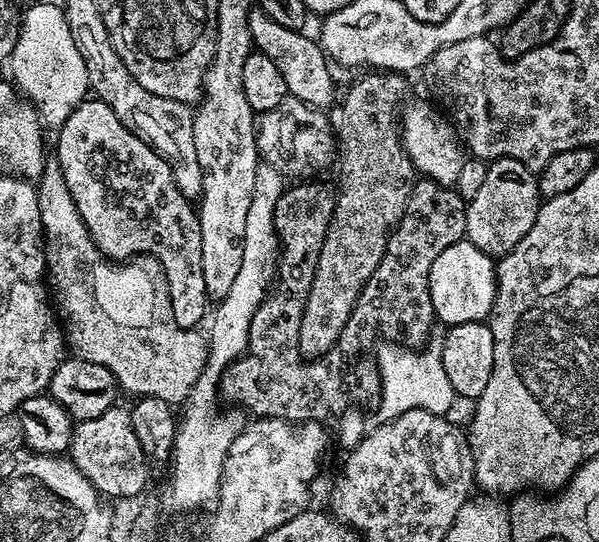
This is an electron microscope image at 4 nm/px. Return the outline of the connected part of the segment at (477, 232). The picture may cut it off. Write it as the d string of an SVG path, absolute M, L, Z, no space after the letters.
M511 158L493 159L486 167L484 182L476 188L474 194L469 195L466 203L466 233L465 241L471 242L480 252L490 255L495 260L501 260L524 240L528 228L534 223L538 214L540 195L538 192L538 179L531 171Z

